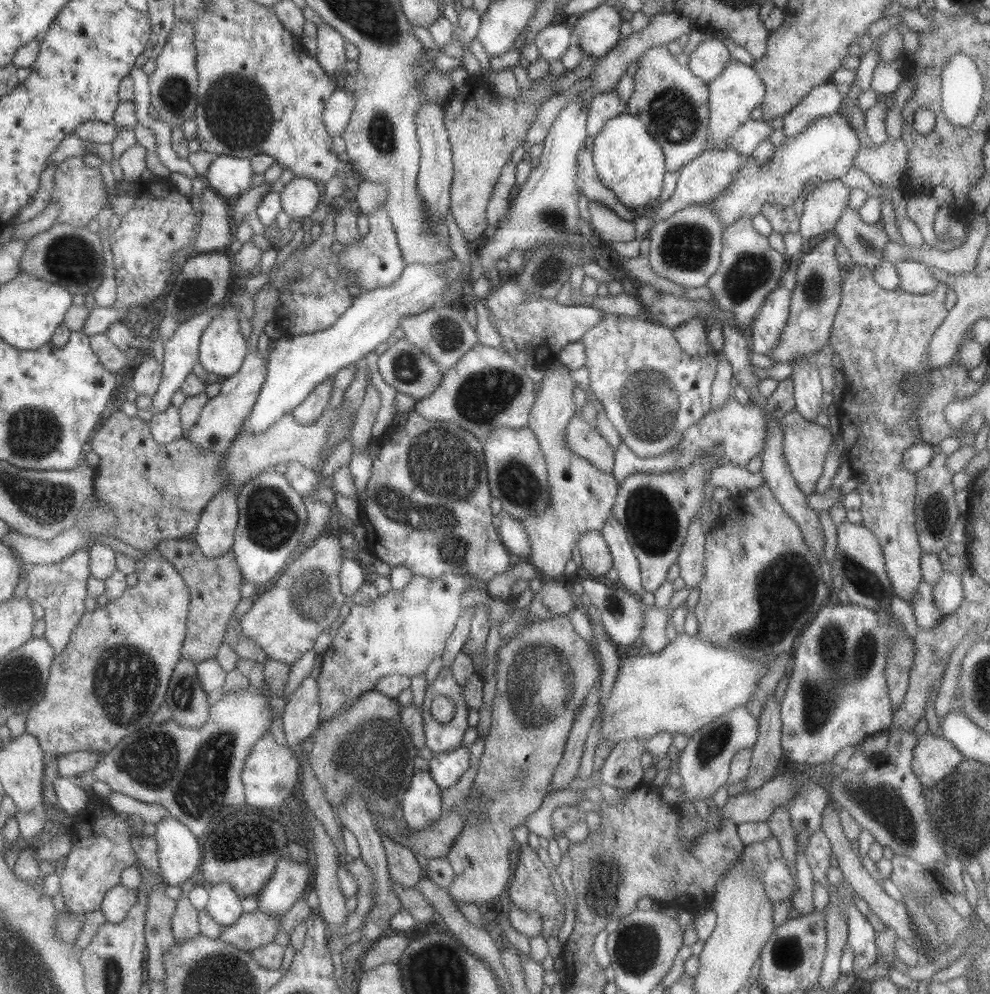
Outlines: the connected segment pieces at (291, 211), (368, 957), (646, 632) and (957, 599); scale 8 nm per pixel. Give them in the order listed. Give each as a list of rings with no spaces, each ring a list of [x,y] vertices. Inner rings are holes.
[[[298,176],[282,188],[282,196],[285,212],[294,219],[312,216],[323,198],[318,181]]]
[[[397,933],[392,938],[385,938],[363,955],[362,968],[364,972],[376,969],[384,964],[398,963],[402,960],[404,952],[412,944],[412,938],[406,933]]]
[[[648,607],[644,609],[645,625],[639,637],[642,638],[642,646],[648,649],[649,654],[660,652],[670,642],[666,636],[666,624],[670,618],[668,614],[670,611],[671,608]]]
[[[953,572],[944,573],[933,584],[934,605],[936,609],[946,616],[957,611],[964,598],[961,577]]]

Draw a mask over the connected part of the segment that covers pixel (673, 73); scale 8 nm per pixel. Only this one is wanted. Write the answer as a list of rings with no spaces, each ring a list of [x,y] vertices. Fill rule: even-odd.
[[[667,46],[648,49],[640,59],[639,68],[634,77],[634,92],[625,106],[624,112],[640,118],[646,126],[646,131],[654,137],[665,156],[667,172],[678,172],[687,162],[700,156],[709,148],[708,125],[709,88],[699,76],[696,76],[688,66],[680,65],[675,56],[668,51]]]

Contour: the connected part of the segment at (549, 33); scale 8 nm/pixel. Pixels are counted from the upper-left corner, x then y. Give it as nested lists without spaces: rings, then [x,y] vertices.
[[[549,25],[544,28],[542,33],[538,33],[538,37],[534,39],[533,43],[540,51],[539,56],[550,64],[562,59],[568,47],[570,47],[570,42],[572,42],[572,29],[570,26]]]

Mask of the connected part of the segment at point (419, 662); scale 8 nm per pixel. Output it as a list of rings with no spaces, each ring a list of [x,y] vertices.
[[[448,573],[434,580],[415,575],[404,590],[392,588],[371,605],[347,610],[344,622],[336,630],[334,644],[323,657],[319,678],[323,722],[338,718],[348,702],[377,690],[385,676],[396,673],[416,678],[426,673],[436,658],[444,656],[446,642],[465,613],[462,594],[474,588],[469,586],[472,577],[475,576]]]

